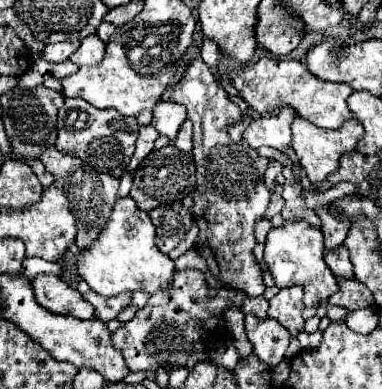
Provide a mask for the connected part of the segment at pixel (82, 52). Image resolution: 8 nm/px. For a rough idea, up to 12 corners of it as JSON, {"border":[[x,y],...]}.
{"border":[[97,34],[85,38],[71,56],[77,66],[93,66],[105,54]]}

